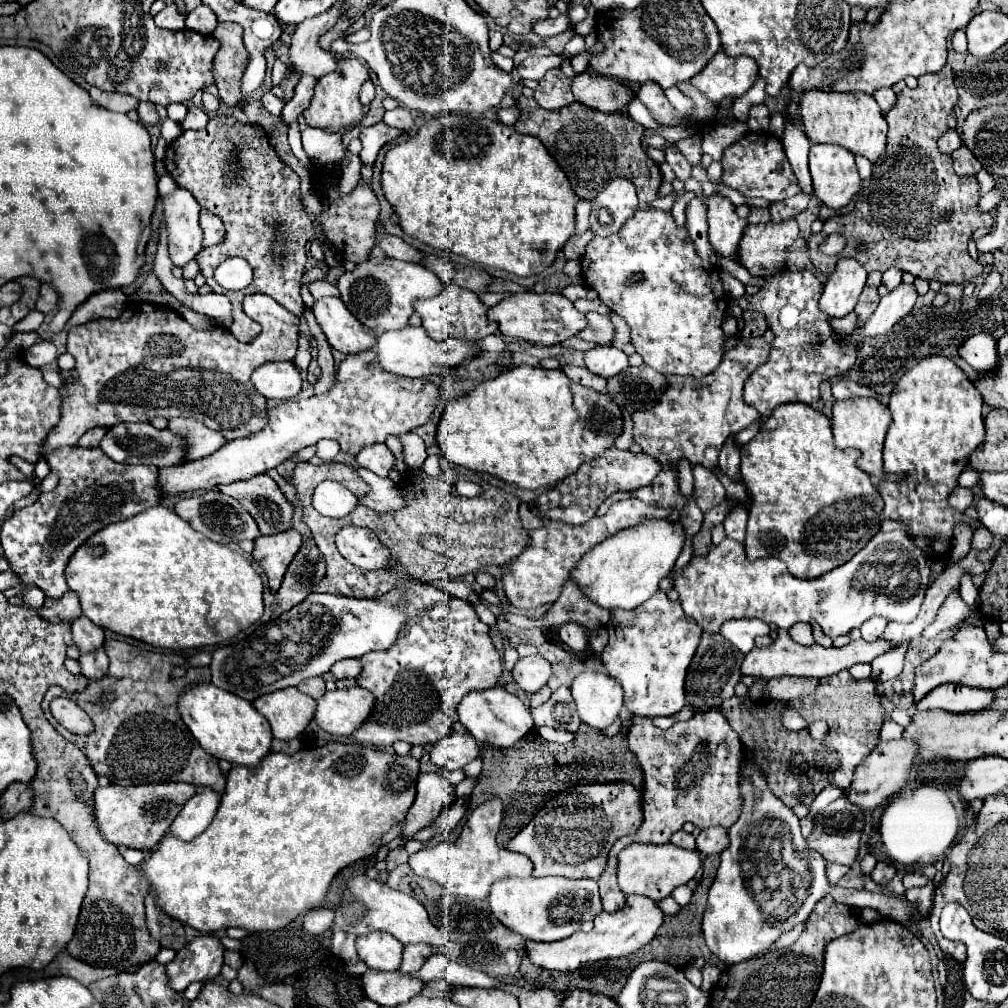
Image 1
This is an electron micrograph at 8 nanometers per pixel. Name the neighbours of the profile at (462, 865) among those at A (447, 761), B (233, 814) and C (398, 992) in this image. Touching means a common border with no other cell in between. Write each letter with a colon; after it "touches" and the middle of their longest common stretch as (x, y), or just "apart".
A: apart
B: apart
C: apart

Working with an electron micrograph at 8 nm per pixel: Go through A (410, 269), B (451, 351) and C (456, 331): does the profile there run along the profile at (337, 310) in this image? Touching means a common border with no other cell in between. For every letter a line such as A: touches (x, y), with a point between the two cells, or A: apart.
A: touches (357, 318)
B: touches (375, 341)
C: apart

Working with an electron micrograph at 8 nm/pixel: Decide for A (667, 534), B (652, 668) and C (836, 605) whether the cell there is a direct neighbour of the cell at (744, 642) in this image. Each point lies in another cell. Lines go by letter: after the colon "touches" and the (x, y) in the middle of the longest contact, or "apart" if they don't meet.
A: apart
B: apart
C: touches (746, 617)

